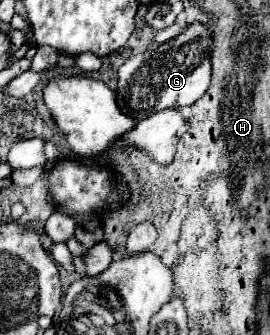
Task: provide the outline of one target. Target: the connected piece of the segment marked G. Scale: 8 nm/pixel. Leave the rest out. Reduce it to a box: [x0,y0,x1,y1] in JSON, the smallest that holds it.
[118,23,212,121]

